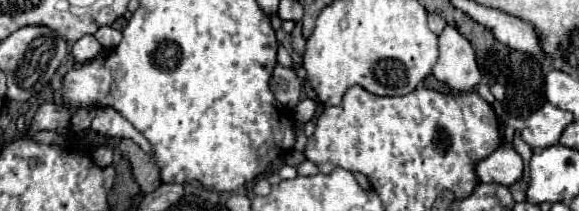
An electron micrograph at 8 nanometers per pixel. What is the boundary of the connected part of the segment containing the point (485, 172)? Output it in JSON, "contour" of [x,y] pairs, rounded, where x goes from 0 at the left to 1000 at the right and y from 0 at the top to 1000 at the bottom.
{"contour":[[[865,687],[820,782],[820,829],[831,867],[865,867],[879,886],[903,829],[903,763],[883,687]]]}

